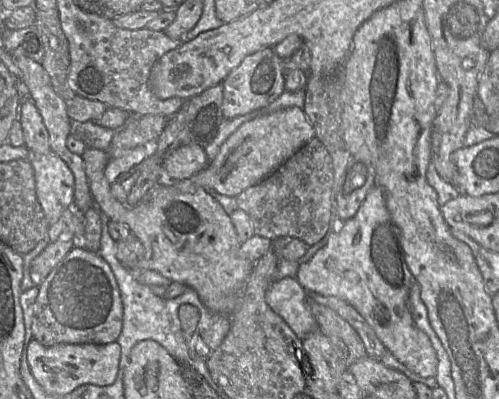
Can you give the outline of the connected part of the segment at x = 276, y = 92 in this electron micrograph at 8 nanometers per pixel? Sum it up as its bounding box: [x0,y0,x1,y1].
[222,47,285,119]

